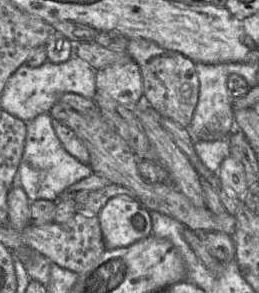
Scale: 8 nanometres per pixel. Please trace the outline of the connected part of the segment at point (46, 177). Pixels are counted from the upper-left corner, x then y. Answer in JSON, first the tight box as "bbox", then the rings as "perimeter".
{"bbox":[17,113,93,202],"perimeter":[[[43,113],[26,122],[25,146],[17,183],[24,189],[30,201],[46,199],[56,202],[67,187],[93,173],[89,165],[81,163],[64,149],[53,129],[52,119],[49,113]]]}

